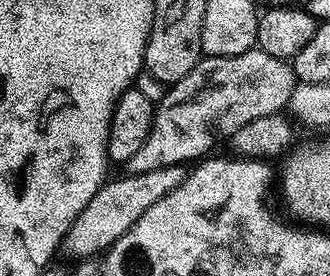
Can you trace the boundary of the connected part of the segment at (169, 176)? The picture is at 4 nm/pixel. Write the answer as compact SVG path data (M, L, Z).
M171 165L158 167L158 171L142 171L123 176L117 181L105 180L94 199L90 199L90 203L82 211L82 215L74 219L67 236L70 245L72 241L73 258L96 257L107 251L119 237L130 231L130 227L134 227L134 223L138 223L138 219L142 219L146 211L150 211L150 207L154 207L154 203L158 203L158 199L183 183L186 169L184 165Z

